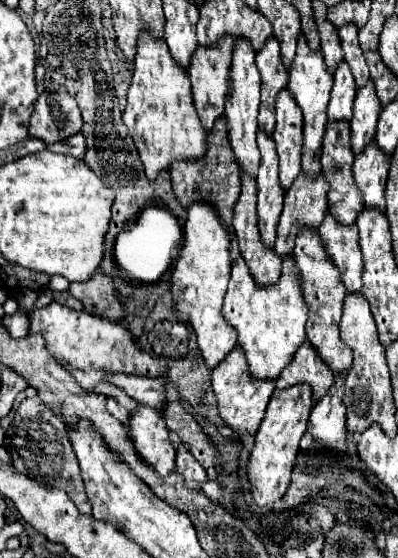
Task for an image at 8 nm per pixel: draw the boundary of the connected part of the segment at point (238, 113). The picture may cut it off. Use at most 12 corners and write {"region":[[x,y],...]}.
{"region":[[234,40],[224,118],[242,174],[256,178],[260,72]]}

